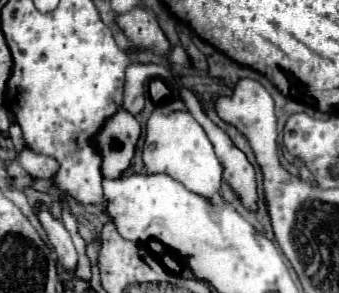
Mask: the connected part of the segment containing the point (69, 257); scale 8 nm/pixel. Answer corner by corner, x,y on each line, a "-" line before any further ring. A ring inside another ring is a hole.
38,202
36,204
36,214
38,214
38,220
42,222
46,234
48,234
48,240
50,244
54,246
56,250
56,256
58,256
58,262
70,270
78,264
78,254
76,254
76,248
72,244
72,238
66,230
66,226
62,224
60,218
56,218
50,208
44,204
44,202

